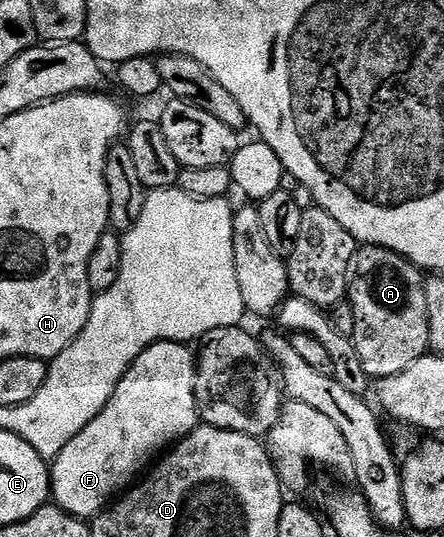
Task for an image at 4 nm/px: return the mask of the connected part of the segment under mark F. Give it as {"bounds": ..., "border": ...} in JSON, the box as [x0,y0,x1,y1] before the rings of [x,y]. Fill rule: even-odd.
{"bounds":[52,342,199,520],"border":[[[156,342],[155,345],[148,346],[135,360],[135,364],[129,366],[123,380],[119,380],[103,412],[99,412],[99,416],[95,416],[95,420],[91,420],[91,424],[87,424],[87,428],[83,428],[83,432],[79,432],[79,436],[75,436],[75,440],[71,440],[71,444],[67,444],[67,448],[63,448],[63,452],[59,452],[59,456],[52,459],[52,501],[76,518],[82,520],[96,518],[162,451],[197,429],[199,415],[195,400],[196,379],[197,360],[194,351],[186,343]]]}

